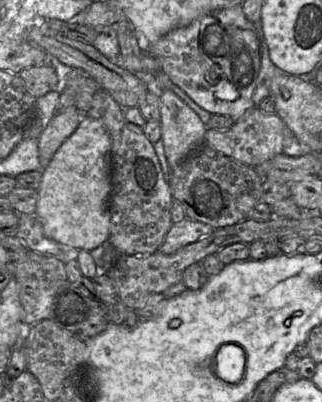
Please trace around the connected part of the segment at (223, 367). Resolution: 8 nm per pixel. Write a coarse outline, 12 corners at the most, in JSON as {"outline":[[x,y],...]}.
{"outline":[[223,344],[214,372],[228,383],[244,375],[246,355],[238,344]]}

